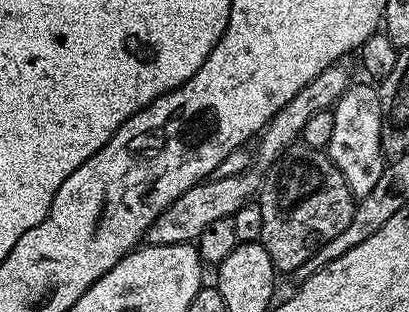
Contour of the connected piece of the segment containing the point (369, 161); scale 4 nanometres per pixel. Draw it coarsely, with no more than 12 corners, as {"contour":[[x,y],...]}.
{"contour":[[350,83],[327,151],[354,198],[387,163],[381,93]]}

